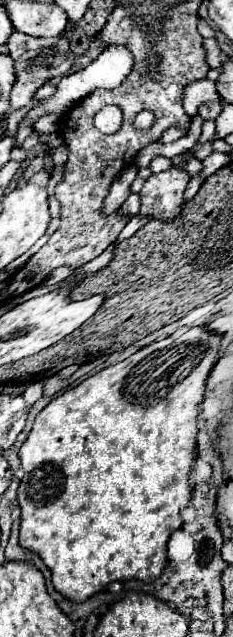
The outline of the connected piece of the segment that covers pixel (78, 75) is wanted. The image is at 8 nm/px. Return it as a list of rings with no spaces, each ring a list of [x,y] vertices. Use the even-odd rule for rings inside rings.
[[[110,44],[110,46],[106,46],[94,62],[90,62],[88,66],[84,66],[82,70],[78,70],[78,72],[74,72],[74,74],[70,74],[70,76],[64,76],[64,78],[60,80],[58,88],[56,88],[56,94],[54,94],[52,98],[48,98],[46,102],[42,102],[40,106],[34,106],[22,122],[24,122],[24,124],[34,124],[34,122],[36,122],[40,116],[44,116],[44,114],[62,116],[62,114],[66,112],[66,108],[76,106],[76,104],[78,104],[84,96],[88,96],[92,90],[120,86],[122,78],[126,78],[126,76],[128,76],[128,70],[132,70],[132,62],[134,62],[132,54],[130,54],[122,44]]]

